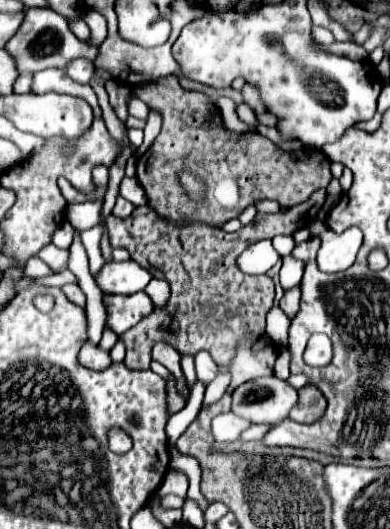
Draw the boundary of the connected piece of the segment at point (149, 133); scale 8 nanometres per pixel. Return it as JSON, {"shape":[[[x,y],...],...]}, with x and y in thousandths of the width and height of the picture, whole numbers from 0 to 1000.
{"shape":[[[382,212],[382,223],[377,223],[377,238],[369,242],[369,263],[367,272],[356,276],[346,287],[351,295],[356,291],[369,291],[377,285],[377,280],[387,278],[392,265],[403,261],[408,253],[408,242],[413,242],[413,219],[403,212]]]}

